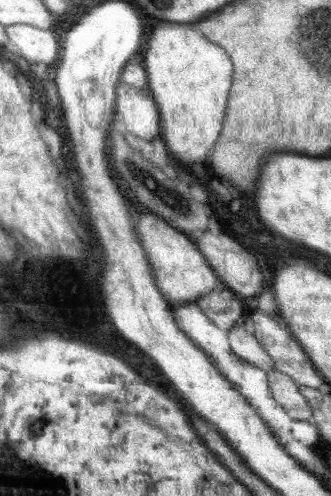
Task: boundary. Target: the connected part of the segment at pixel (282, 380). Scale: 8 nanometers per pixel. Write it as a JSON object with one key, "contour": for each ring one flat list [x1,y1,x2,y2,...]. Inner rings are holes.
{"contour":[[276,370,269,373,269,386,274,398,286,408,291,418,297,421,307,421,311,417,311,406,299,391,298,384,285,373]]}

